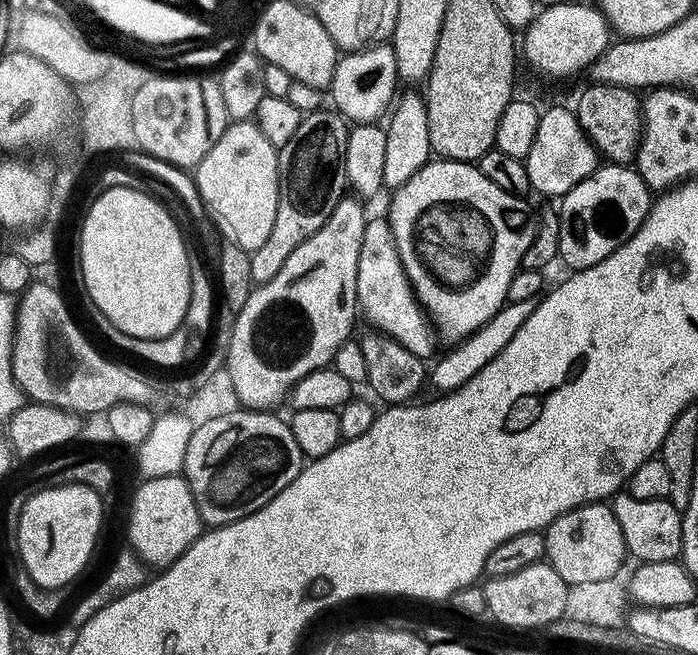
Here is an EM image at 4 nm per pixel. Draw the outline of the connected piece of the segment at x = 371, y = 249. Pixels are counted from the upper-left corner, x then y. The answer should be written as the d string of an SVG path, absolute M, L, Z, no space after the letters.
M369 219L364 225L362 234L362 250L358 254L358 274L356 275L356 299L359 311L369 320L369 325L392 336L410 354L421 358L428 355L438 345L438 336L430 327L430 321L416 301L412 290L412 281L404 272L396 244L392 241L392 231L388 229L387 219Z

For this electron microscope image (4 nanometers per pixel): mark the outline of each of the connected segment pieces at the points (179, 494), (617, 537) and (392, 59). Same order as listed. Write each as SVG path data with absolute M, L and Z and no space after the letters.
M183 475L159 476L143 483L133 494L132 509L128 512L128 540L132 543L129 545L145 565L163 570L202 535L202 521L194 494Z
M611 503L579 504L574 510L559 516L543 529L543 533L547 563L558 570L568 585L582 582L604 584L626 564L622 526L618 526L618 518L614 518Z
M391 43L369 44L366 48L352 50L344 55L336 61L330 89L330 100L336 103L333 104L335 111L339 112L345 121L356 124L371 124L379 121L379 116L383 117L389 111L398 92L396 55Z

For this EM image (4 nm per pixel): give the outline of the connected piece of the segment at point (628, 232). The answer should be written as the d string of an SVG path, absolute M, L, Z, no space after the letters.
M624 162L601 163L578 186L559 197L559 259L565 260L569 269L579 270L610 258L640 229L653 203L653 193L645 188L635 167Z

